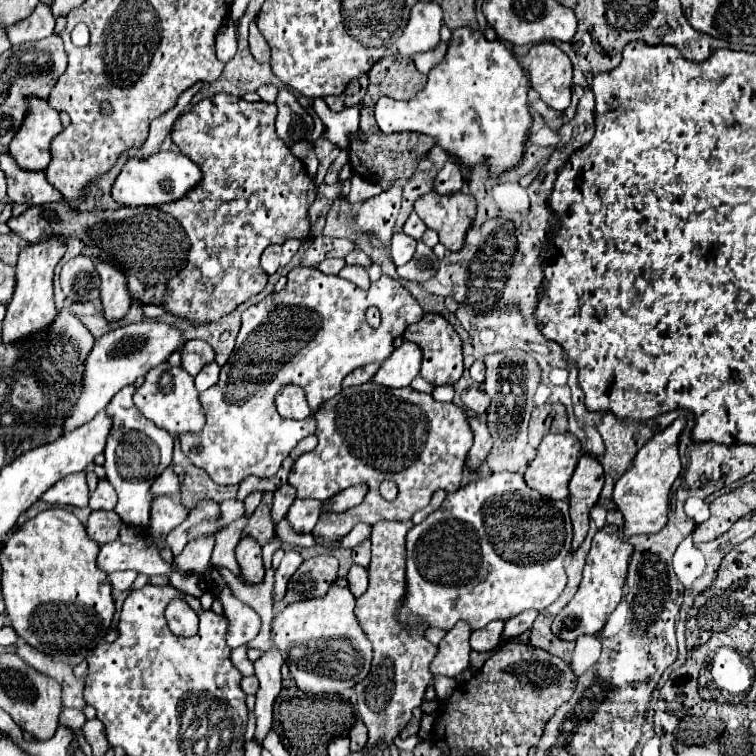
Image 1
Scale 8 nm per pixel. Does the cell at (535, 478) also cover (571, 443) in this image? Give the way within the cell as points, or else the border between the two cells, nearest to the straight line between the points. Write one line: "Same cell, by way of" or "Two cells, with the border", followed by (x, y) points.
Same cell, by way of (551, 457)

